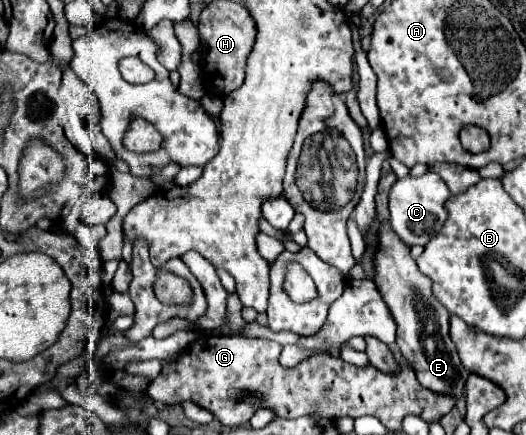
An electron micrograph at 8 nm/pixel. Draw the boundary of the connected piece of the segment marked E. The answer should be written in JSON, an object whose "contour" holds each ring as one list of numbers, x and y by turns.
{"contour":[[389,222,379,228,379,252,375,254,375,284,397,322,397,346,409,366,415,370,417,380,435,390,435,394,463,396,469,372,461,366,457,348,449,336,449,312,433,298,431,282,425,278,415,260,409,256,409,246,405,246,397,234,391,230]]}

